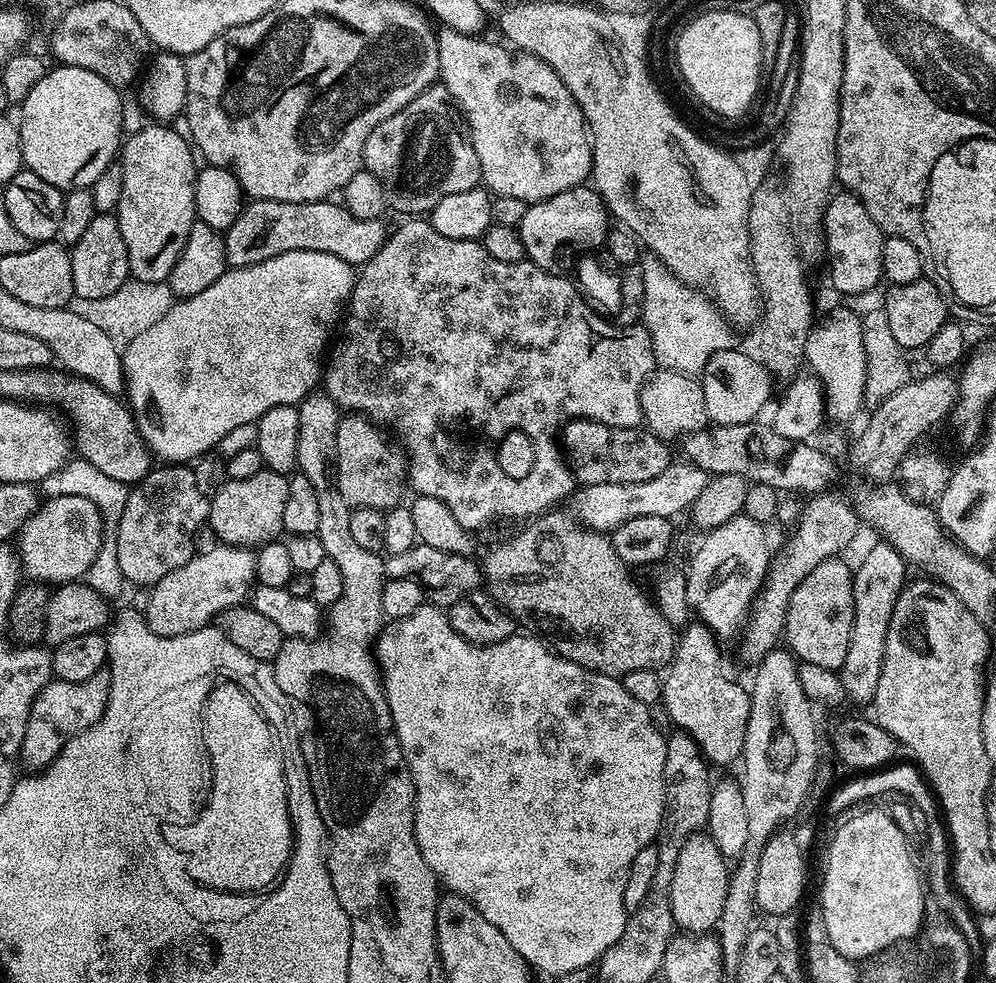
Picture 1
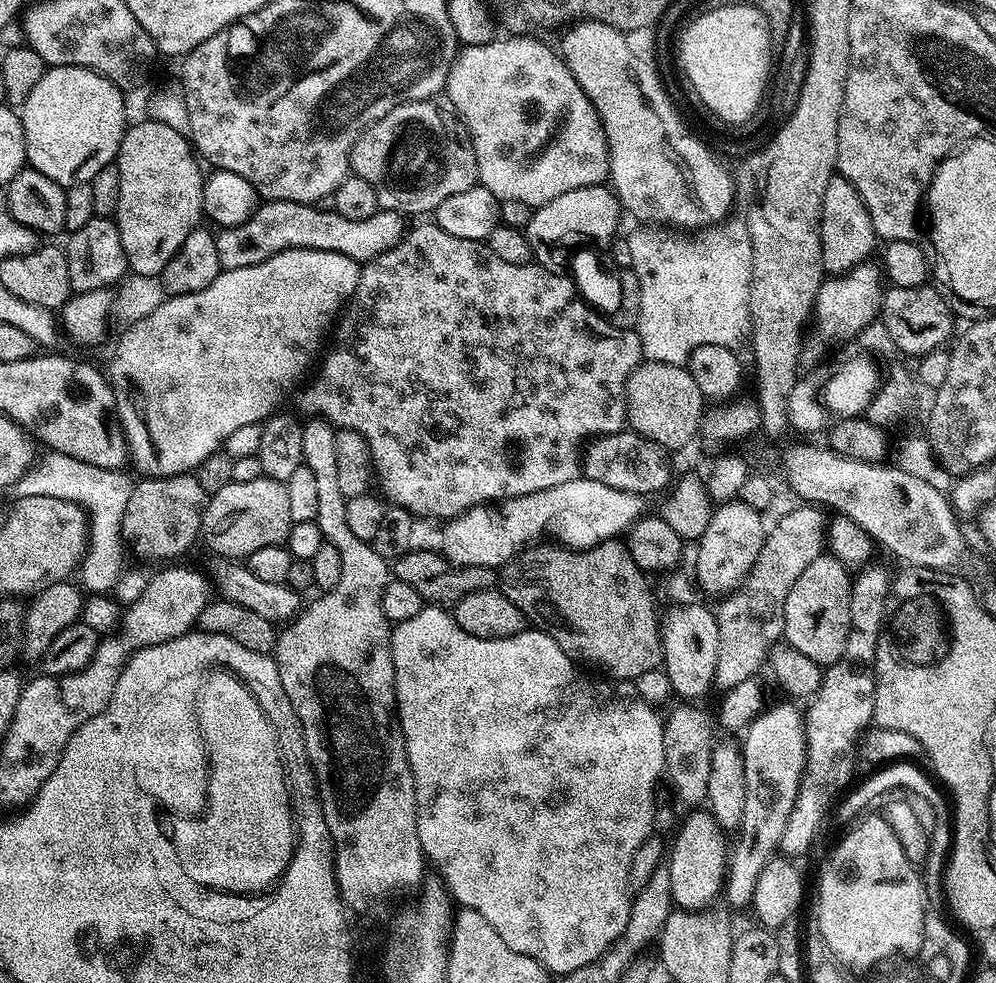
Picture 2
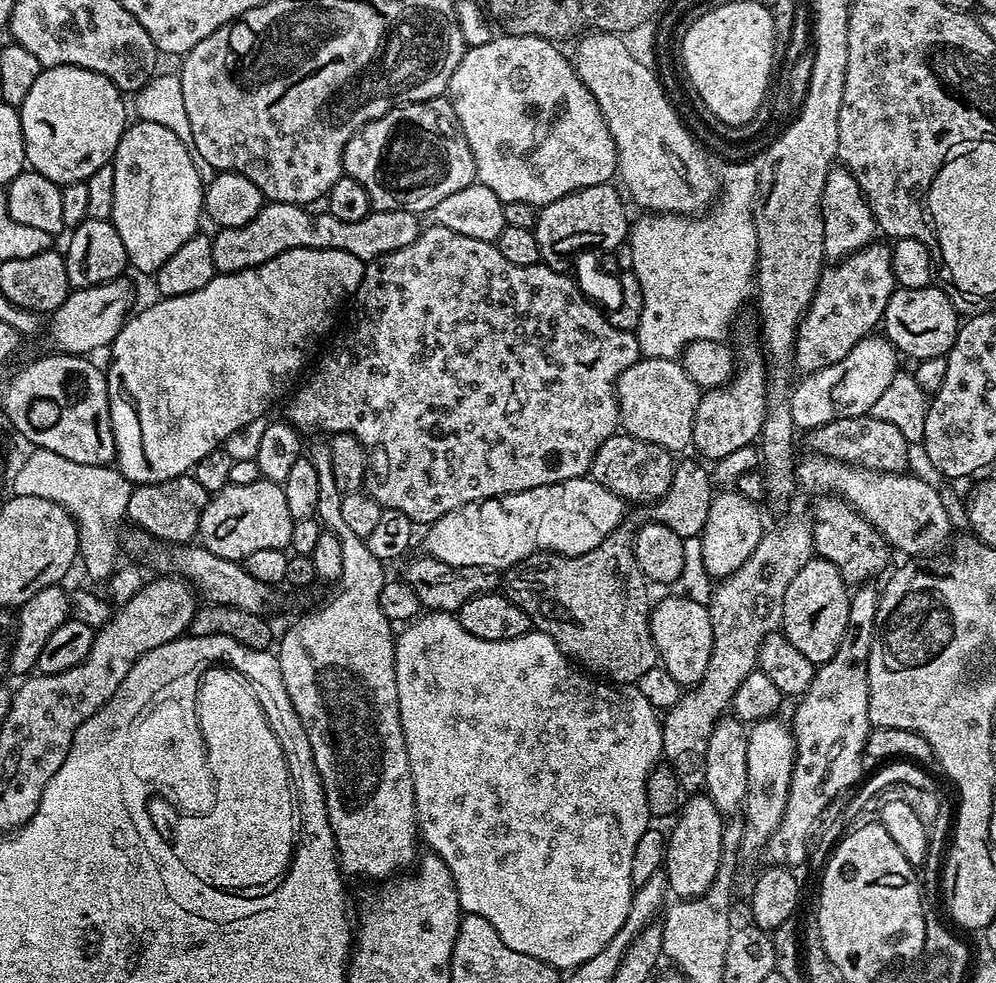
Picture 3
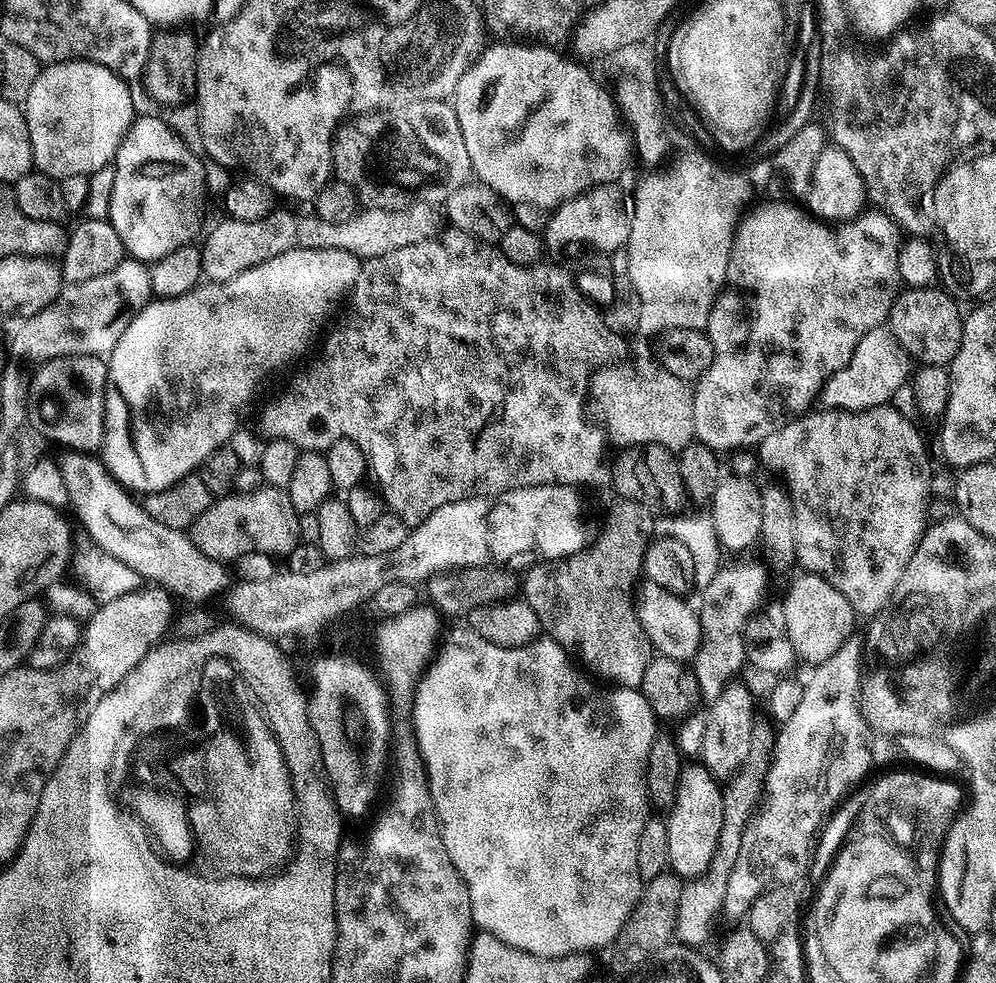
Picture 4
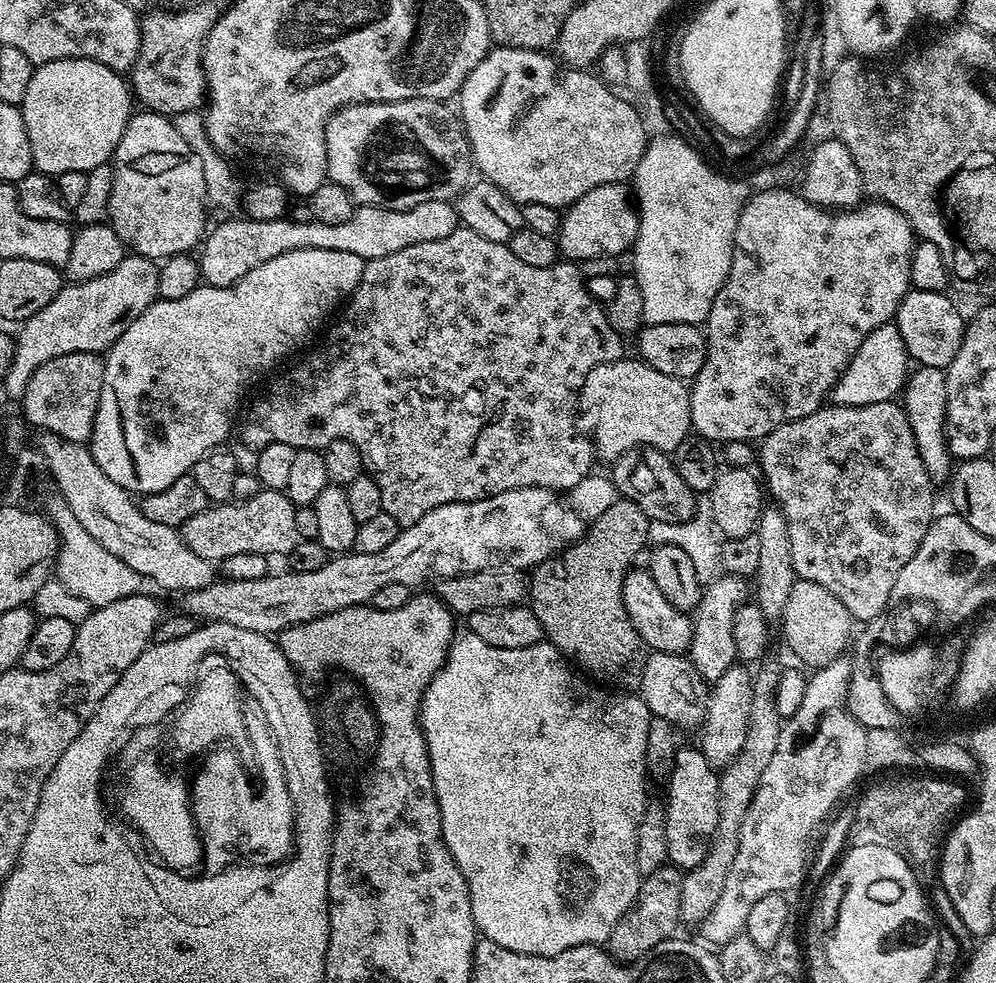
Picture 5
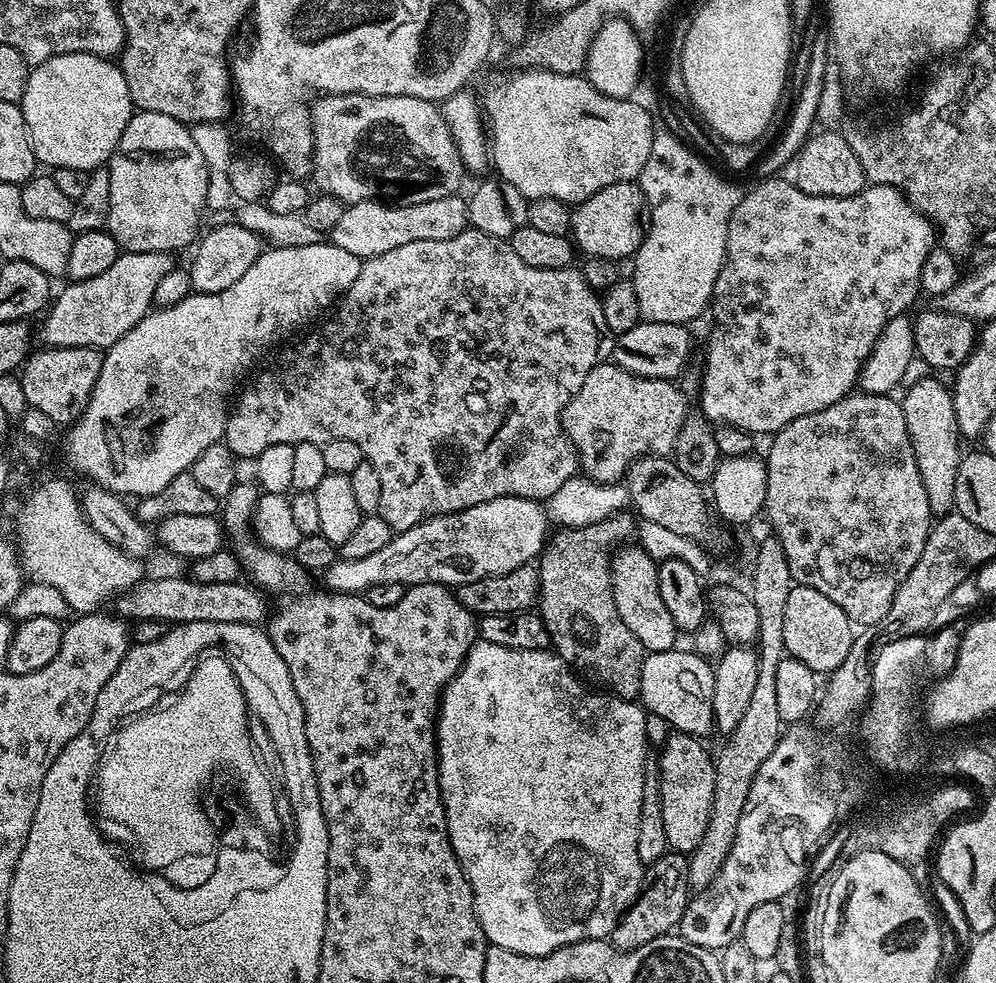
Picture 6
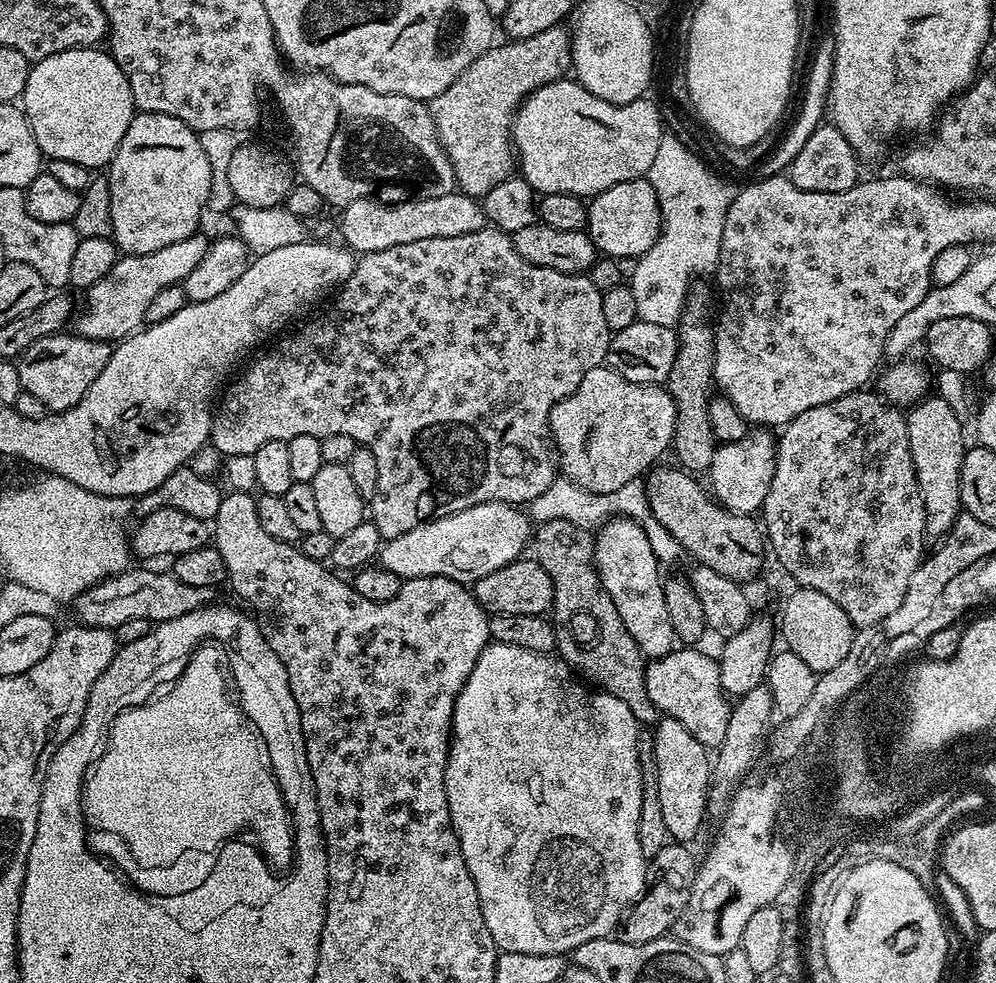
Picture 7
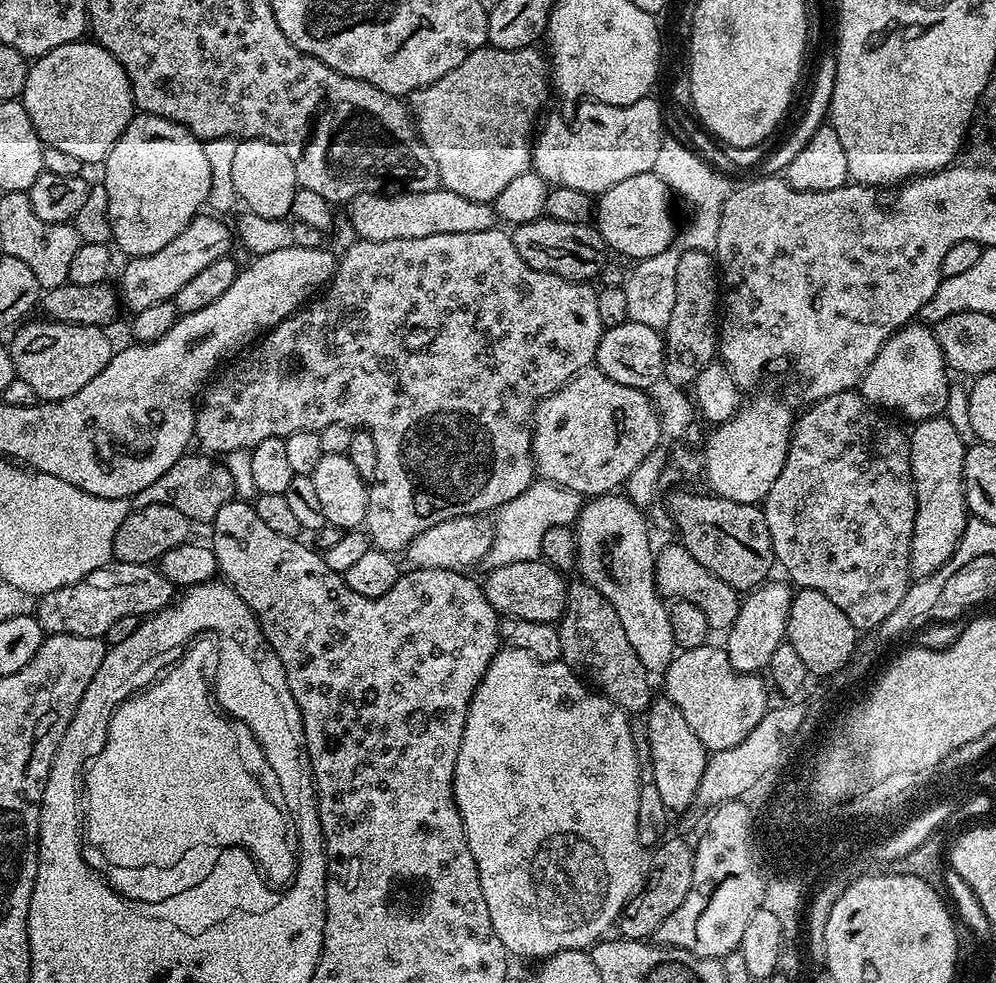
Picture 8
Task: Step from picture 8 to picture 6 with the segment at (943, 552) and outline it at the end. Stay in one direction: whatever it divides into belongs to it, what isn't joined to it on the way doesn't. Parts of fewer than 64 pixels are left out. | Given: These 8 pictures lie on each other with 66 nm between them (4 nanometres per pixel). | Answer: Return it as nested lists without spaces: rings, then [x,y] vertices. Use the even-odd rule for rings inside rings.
[[[935,375],[924,376],[916,380],[912,385],[907,385],[908,393],[902,396],[904,413],[906,414],[906,430],[910,430],[910,442],[914,446],[914,458],[918,462],[918,474],[922,474],[922,486],[926,486],[926,498],[930,498],[930,510],[933,517],[939,518],[954,508],[954,481],[958,479],[958,466],[962,449],[962,437],[958,430],[956,411],[954,410],[954,398],[952,389],[944,384]]]

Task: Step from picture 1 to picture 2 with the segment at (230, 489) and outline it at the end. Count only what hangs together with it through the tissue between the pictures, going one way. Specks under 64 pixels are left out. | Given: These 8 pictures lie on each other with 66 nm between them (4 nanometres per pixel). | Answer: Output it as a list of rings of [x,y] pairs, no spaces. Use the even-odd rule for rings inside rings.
[[[261,474],[254,482],[225,482],[207,497],[200,523],[202,544],[212,552],[225,556],[228,562],[243,561],[262,546],[284,544],[292,529],[290,502],[286,499],[286,483]]]

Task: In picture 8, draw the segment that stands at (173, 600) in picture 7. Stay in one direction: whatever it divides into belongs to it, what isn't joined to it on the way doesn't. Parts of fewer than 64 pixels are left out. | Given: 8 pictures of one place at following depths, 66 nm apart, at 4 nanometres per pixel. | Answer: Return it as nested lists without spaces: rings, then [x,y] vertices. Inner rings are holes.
[[[113,563],[106,568],[99,568],[90,574],[86,574],[84,580],[74,582],[70,586],[62,586],[62,590],[54,590],[39,597],[36,611],[36,621],[44,628],[45,633],[57,636],[58,634],[74,634],[82,638],[103,638],[106,630],[110,630],[113,622],[118,618],[130,618],[131,616],[154,616],[158,610],[162,610],[174,599],[172,584],[160,572],[159,567],[151,564],[122,564]]]

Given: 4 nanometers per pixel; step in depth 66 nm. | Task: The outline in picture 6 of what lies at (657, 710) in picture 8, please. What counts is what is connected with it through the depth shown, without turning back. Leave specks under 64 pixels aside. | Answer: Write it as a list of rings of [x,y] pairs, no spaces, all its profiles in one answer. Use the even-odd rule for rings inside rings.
[[[675,730],[667,733],[664,749],[658,752],[660,762],[660,793],[662,794],[662,823],[666,825],[666,842],[674,852],[691,854],[698,842],[702,842],[702,834],[706,834],[706,822],[710,822],[710,806],[714,806],[714,778],[716,766],[713,753],[704,749],[703,739]]]

